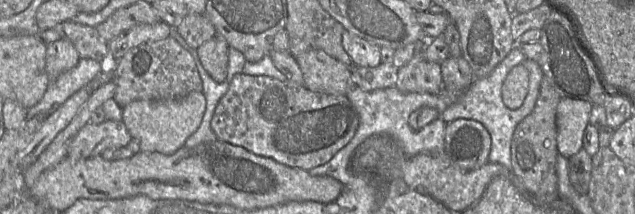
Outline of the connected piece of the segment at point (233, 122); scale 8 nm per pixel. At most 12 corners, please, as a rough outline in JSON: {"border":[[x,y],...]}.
{"border":[[234,75],[218,139],[306,171],[354,137],[347,95]]}

